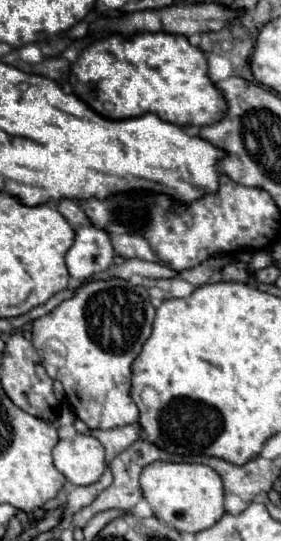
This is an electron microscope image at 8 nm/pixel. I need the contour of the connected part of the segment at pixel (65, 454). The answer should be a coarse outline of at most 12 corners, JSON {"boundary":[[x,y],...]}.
{"boundary":[[88,434],[54,448],[54,466],[74,486],[106,470],[104,448]]}

